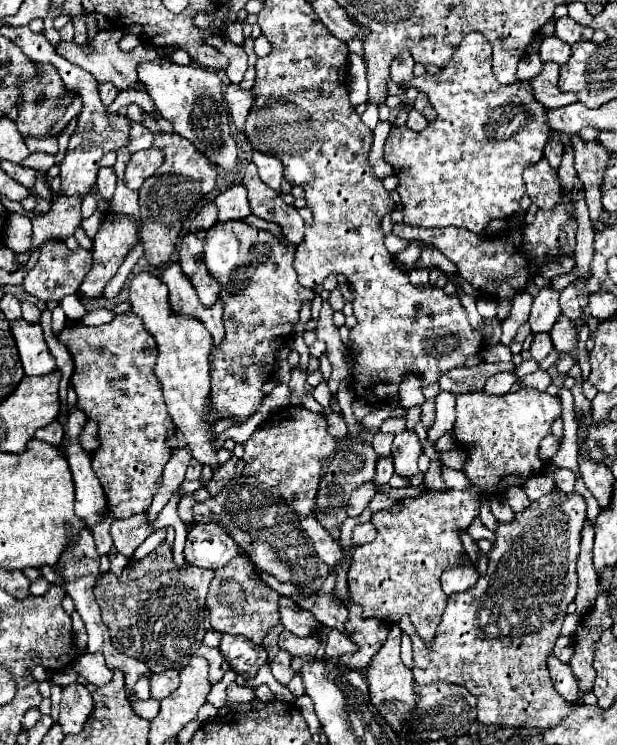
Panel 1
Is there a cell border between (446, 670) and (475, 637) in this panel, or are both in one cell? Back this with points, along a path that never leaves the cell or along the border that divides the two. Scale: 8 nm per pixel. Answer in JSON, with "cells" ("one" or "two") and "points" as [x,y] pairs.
{"cells":"one","points":[[450,670],[455,656],[462,651]]}

